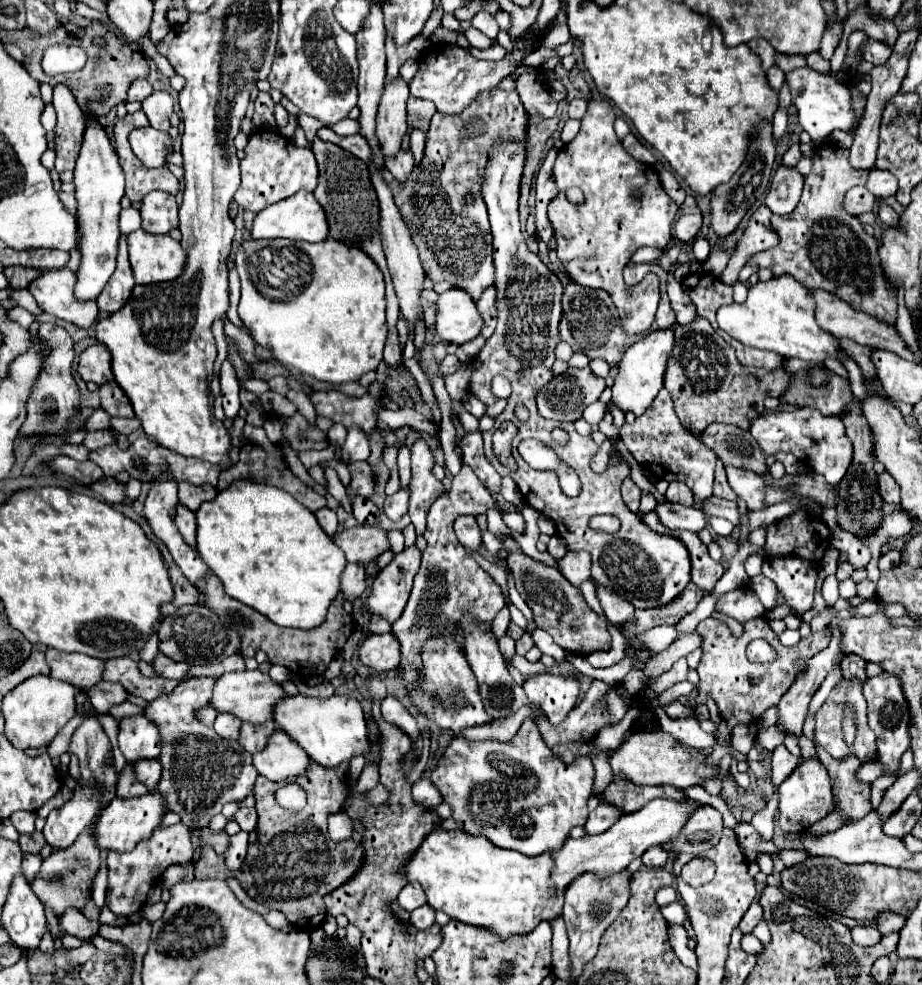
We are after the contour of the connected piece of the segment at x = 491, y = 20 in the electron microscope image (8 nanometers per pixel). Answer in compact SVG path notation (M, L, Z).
M478 12L474 18L472 18L472 26L474 28L478 28L482 34L486 34L488 38L492 38L492 40L496 40L496 36L498 36L498 24L496 24L496 18L492 16L492 14L488 14L488 12Z

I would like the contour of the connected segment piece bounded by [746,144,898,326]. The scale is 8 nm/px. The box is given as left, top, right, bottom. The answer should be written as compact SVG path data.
M824 144L816 150L812 158L814 166L804 180L804 192L796 210L786 216L772 214L772 226L780 244L752 254L746 264L770 268L774 276L790 274L798 282L804 282L804 286L828 290L854 306L854 310L874 314L874 318L894 326L898 310L896 292L884 280L878 260L878 240L868 236L862 224L842 208L844 194L852 186L866 184L870 170L854 170L848 162L848 150L832 146Z

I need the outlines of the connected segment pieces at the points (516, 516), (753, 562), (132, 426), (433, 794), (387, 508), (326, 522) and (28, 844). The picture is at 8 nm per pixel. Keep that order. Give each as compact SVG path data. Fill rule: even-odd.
M504 510L502 520L504 520L504 524L506 524L508 528L512 528L512 530L516 530L516 532L520 532L520 534L524 532L524 518L522 518L520 512L516 512L516 510L512 510L512 512Z
M750 554L748 560L744 562L744 568L746 568L746 574L752 578L752 576L758 576L760 570L762 570L762 562L764 558L760 554Z
M136 416L134 418L112 418L110 426L120 434L132 434L134 430L140 428L140 422Z
M420 778L418 782L414 782L412 796L416 802L424 804L426 808L436 808L438 804L442 804L442 796L438 794L436 786L428 778Z
M400 486L400 490L392 496L386 498L384 502L384 512L390 520L400 520L408 512L408 502L410 502L410 488Z
M320 508L320 510L314 512L314 516L316 516L318 524L322 526L322 530L324 530L328 536L332 536L332 534L336 532L338 518L336 518L336 514L334 514L330 508Z
M34 832L32 836L20 836L20 848L24 854L40 854L40 850L44 848L46 840L40 832Z

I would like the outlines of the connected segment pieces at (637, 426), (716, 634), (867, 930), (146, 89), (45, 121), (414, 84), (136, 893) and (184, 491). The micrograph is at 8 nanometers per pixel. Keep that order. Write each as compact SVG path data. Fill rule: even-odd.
M666 388L658 392L650 408L634 420L634 424L624 424L620 430L620 438L626 444L626 448L632 452L636 462L644 468L650 468L654 474L654 464L662 468L662 478L672 480L672 476L684 476L684 482L694 492L696 502L704 500L706 496L713 494L714 464L716 454L702 446L702 442L690 434L674 414L674 404Z
M708 618L708 620L700 622L696 626L696 632L702 638L702 646L700 646L702 648L702 660L696 668L698 676L700 676L698 692L700 692L700 696L710 694L716 700L718 710L720 710L722 718L728 722L730 730L738 722L744 722L744 724L756 722L766 708L774 706L782 698L782 694L794 682L796 674L806 666L806 660L810 656L818 654L820 650L824 650L830 642L830 632L822 630L822 632L814 632L814 634L802 638L792 648L782 646L778 636L770 630L768 620L764 620L764 618L754 618L754 620L746 622L742 638L734 638L730 628L722 620L716 620L716 618ZM754 638L764 638L776 648L778 660L774 664L752 664L752 662L748 662L746 646Z
M870 924L868 926L852 926L850 934L852 934L852 940L858 946L874 946L882 938L880 932L874 926L870 926Z
M138 78L138 80L134 80L132 86L128 88L126 102L142 102L150 92L152 92L152 86L150 86L144 78Z
M46 104L44 112L42 112L42 126L52 132L54 126L56 126L56 112L54 112L54 106L52 104Z
M522 40L518 42L518 46L520 48L516 48L512 54L506 54L498 64L488 64L484 60L478 60L458 44L432 46L418 60L418 72L410 82L410 94L416 98L432 100L440 114L460 114L480 92L496 88L496 84L504 76L514 72L514 66L520 66L524 58Z
M174 824L174 826L160 826L150 838L141 841L132 852L126 854L114 854L108 852L108 908L114 914L130 916L136 910L142 908L142 902L146 902L148 890L154 886L154 882L164 874L168 866L188 866L192 862L192 842L190 842L190 830L184 824ZM143 845L143 846L141 846ZM141 846L141 847L140 847Z
M178 482L178 498L192 512L196 512L204 500L212 500L214 496L216 496L216 488L210 484L194 486L190 482Z

